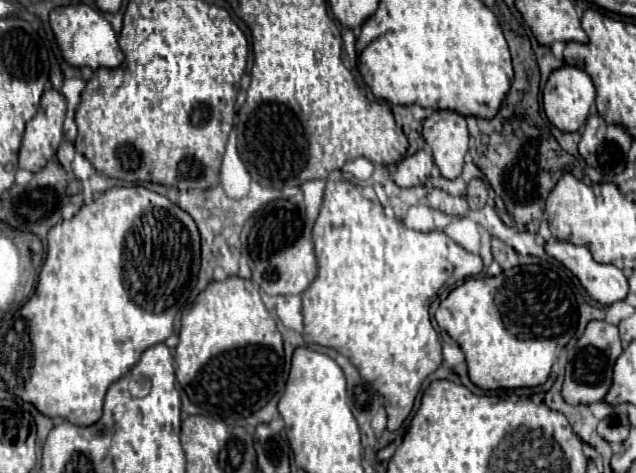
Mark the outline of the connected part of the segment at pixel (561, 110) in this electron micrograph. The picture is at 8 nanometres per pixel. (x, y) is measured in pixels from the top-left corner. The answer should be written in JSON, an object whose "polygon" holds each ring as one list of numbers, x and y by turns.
{"polygon":[[561,66,559,70,555,70,543,90,543,108,545,114,549,118,549,122,553,126,557,126,561,132,579,132,589,114,591,114,591,106,595,102,595,86,591,82,591,78,587,76,587,72,575,68,575,66]]}

